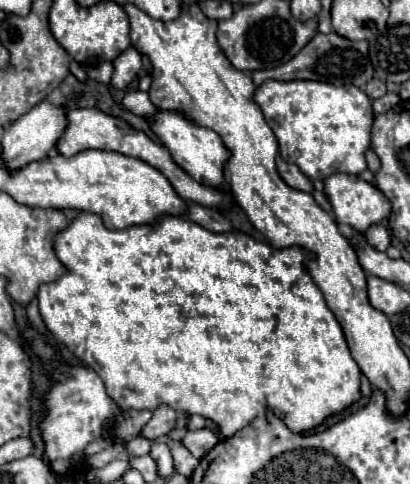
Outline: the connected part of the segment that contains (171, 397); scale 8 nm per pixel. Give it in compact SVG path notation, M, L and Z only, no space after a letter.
M80 213L68 229L58 233L54 239L54 249L58 259L66 265L68 273L54 283L46 283L38 291L40 315L48 331L58 343L66 345L80 361L92 367L106 385L108 397L118 405L120 411L154 411L158 405L168 405L182 413L196 413L214 421L220 429L218 437L224 441L236 431L248 427L258 417L278 417L294 433L304 433L318 427L326 417L342 413L352 403L360 399L360 369L350 355L346 339L342 337L342 327L338 325L334 313L328 309L320 289L314 285L306 263L314 255L304 247L284 247L276 249L270 243L256 241L246 233L212 233L194 225L182 215L160 215L154 223L132 225L126 229L108 229L100 215Z

